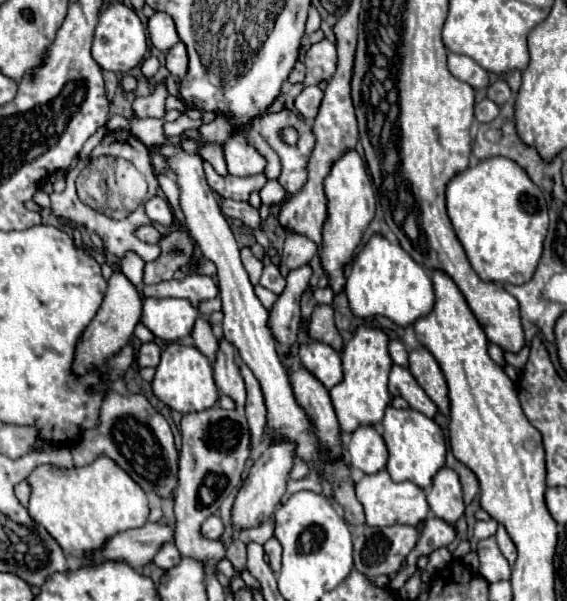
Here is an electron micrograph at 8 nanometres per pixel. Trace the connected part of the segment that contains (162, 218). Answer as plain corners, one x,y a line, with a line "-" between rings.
154,196
146,202
146,216
152,222
158,222
158,224
164,224
164,226
168,226
172,222
172,210
170,210
168,202
160,196

